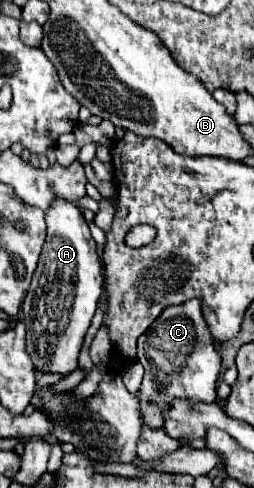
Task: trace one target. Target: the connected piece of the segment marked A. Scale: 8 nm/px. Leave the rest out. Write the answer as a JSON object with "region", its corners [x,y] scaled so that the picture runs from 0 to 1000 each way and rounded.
{"region":[[[213,410],[173,434],[189,484],[87,619],[102,660],[102,717],[150,766],[268,770],[307,754],[307,721],[402,602],[402,537],[386,504],[307,422]]]}

